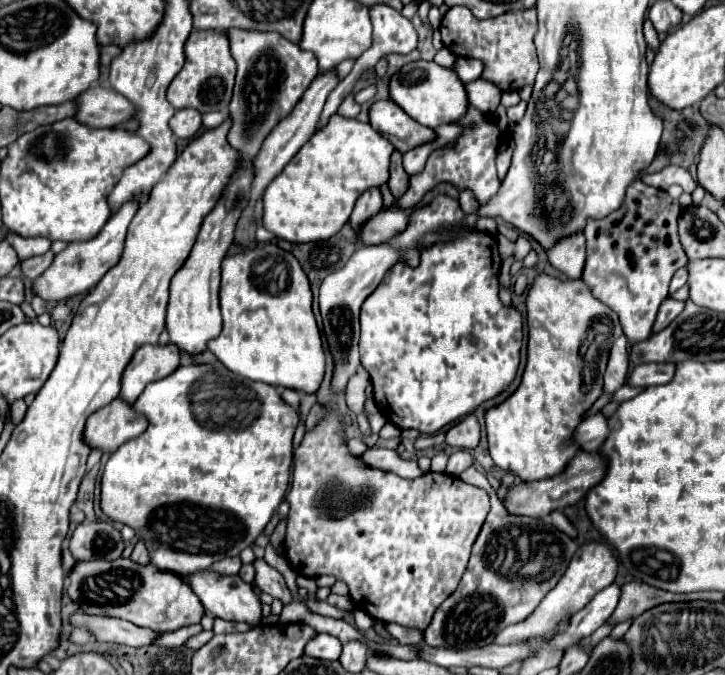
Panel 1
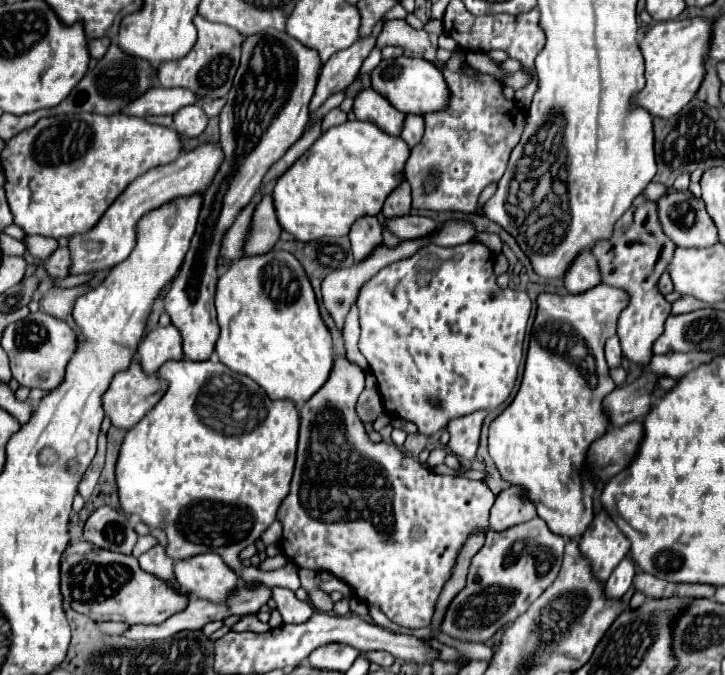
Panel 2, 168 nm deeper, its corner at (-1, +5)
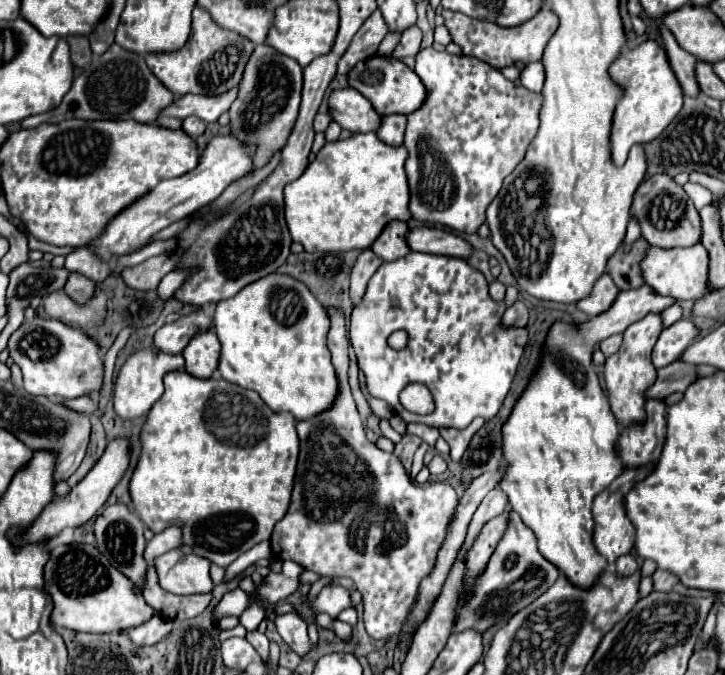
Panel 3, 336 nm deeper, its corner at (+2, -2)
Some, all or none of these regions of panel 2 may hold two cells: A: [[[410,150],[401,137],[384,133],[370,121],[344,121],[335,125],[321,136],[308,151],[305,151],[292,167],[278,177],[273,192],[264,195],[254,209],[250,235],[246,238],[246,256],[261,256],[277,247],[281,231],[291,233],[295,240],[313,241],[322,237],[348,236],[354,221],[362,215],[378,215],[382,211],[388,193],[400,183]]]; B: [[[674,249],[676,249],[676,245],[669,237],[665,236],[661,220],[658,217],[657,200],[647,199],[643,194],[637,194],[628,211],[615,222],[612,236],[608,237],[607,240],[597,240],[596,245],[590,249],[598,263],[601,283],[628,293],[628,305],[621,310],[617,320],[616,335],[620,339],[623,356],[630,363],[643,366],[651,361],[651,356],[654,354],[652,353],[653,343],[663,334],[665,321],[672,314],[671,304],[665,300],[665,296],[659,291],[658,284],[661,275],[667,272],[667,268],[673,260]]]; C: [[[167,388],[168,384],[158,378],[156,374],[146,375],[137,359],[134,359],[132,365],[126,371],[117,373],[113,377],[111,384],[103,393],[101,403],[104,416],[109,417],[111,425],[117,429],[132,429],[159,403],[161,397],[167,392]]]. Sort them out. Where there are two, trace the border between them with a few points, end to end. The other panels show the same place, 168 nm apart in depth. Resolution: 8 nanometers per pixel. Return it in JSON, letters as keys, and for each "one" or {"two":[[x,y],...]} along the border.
{"A":{"two":[[270,194],[276,220],[282,229]]},"B":"one","C":"one"}

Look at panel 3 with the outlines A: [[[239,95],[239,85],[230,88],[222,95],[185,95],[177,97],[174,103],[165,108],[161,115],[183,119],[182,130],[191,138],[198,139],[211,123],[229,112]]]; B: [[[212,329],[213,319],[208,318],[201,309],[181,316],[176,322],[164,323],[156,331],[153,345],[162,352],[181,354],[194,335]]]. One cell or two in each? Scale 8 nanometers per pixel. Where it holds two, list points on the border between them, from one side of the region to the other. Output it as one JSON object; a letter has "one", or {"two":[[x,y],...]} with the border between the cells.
{"A":{"two":[[183,119],[190,115],[196,115],[207,124]]},"B":"one"}

